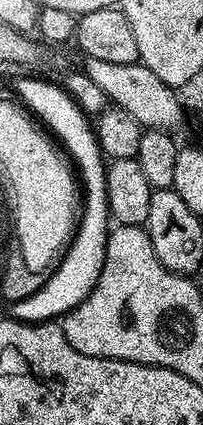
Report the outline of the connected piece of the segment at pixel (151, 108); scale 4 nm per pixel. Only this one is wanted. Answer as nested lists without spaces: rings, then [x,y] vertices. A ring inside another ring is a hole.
[[[82,57],[79,66],[80,73],[91,76],[95,84],[105,93],[106,99],[116,109],[131,112],[135,120],[142,128],[151,130],[176,131],[176,126],[185,118],[185,110],[177,99],[178,91],[174,87],[163,84],[151,68],[141,65],[140,61],[131,64],[110,64],[107,60],[95,60],[94,58]]]

